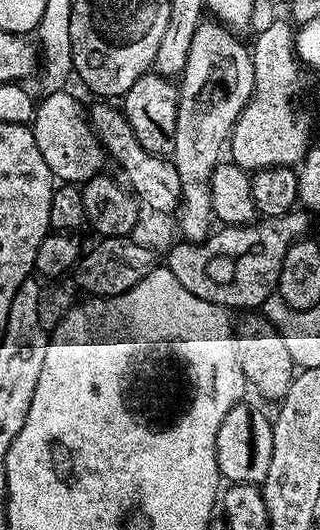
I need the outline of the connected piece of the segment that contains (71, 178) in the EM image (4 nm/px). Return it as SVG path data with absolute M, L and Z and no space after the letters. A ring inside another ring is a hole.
M51 90L44 100L38 101L33 121L37 150L45 158L52 177L63 184L82 186L88 180L104 171L105 149L91 129L91 122L85 108L82 108L67 92Z

